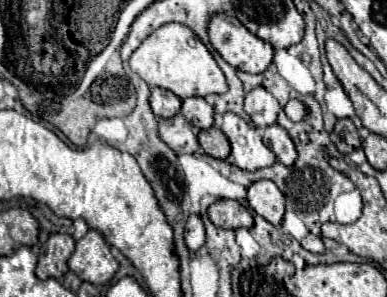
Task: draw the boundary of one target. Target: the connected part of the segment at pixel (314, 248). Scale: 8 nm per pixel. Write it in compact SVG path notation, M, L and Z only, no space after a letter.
M307 234L307 236L301 240L301 246L303 246L305 250L309 250L309 252L315 252L315 254L321 254L321 252L325 250L321 238L319 238L319 236L313 236L313 234Z

